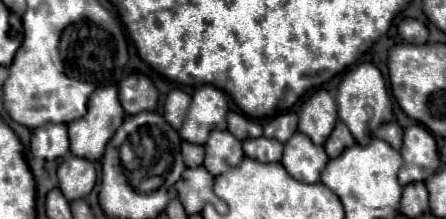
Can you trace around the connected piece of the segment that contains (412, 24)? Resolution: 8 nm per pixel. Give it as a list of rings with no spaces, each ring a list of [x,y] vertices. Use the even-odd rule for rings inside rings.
[[[403,19],[403,21],[399,23],[397,31],[399,31],[399,35],[401,35],[403,41],[415,43],[415,45],[425,43],[427,37],[429,37],[429,31],[427,31],[425,23],[421,23],[421,21],[417,21],[417,19]]]

